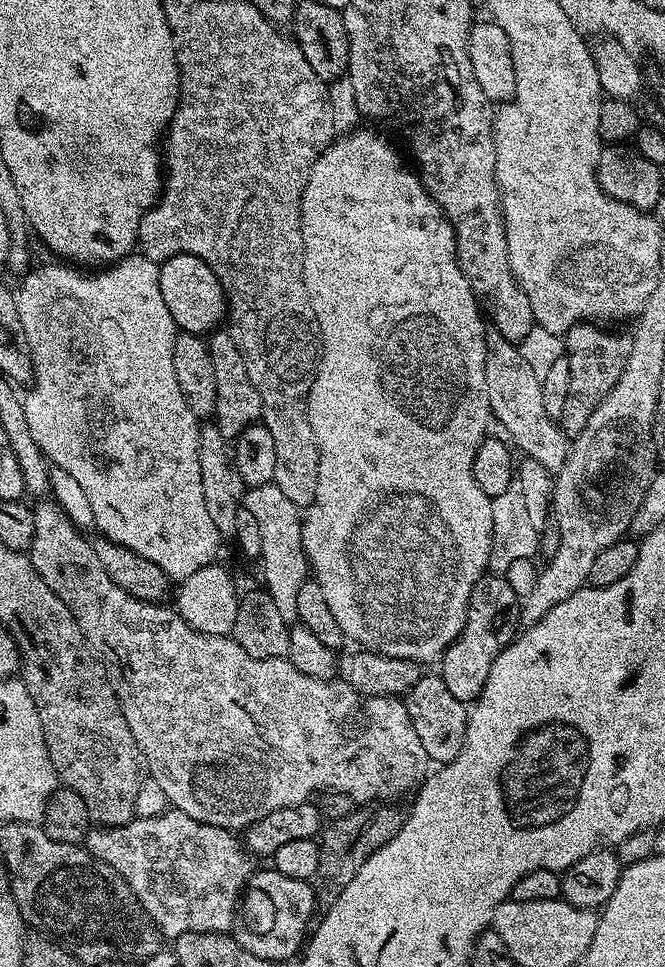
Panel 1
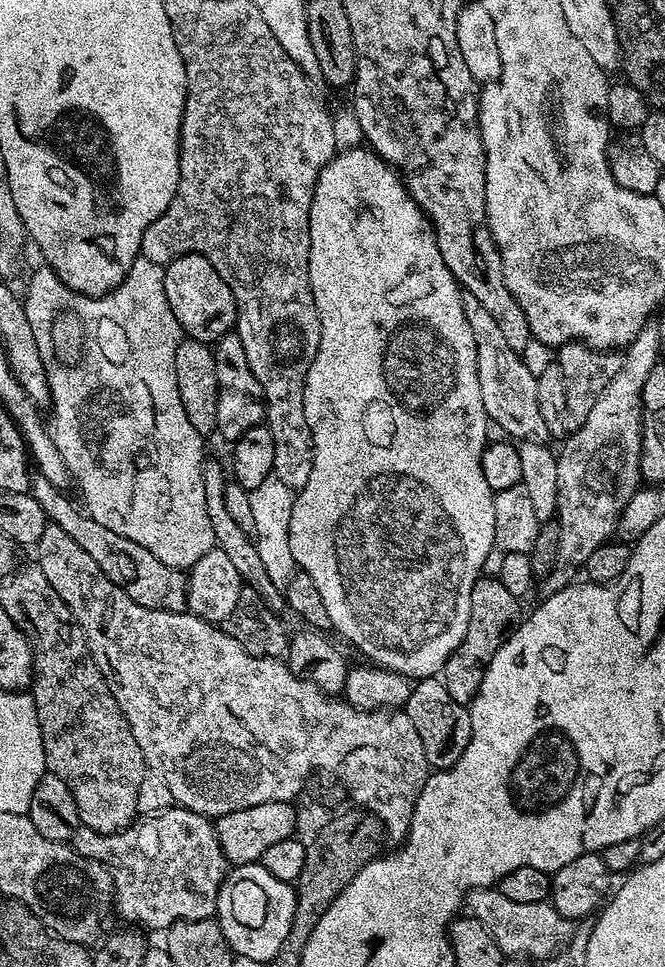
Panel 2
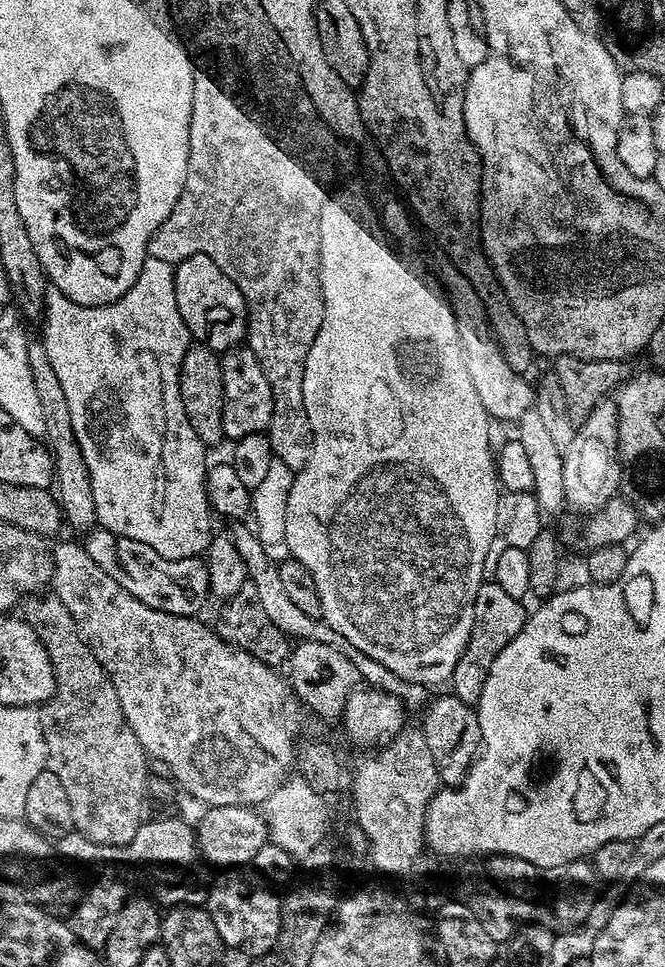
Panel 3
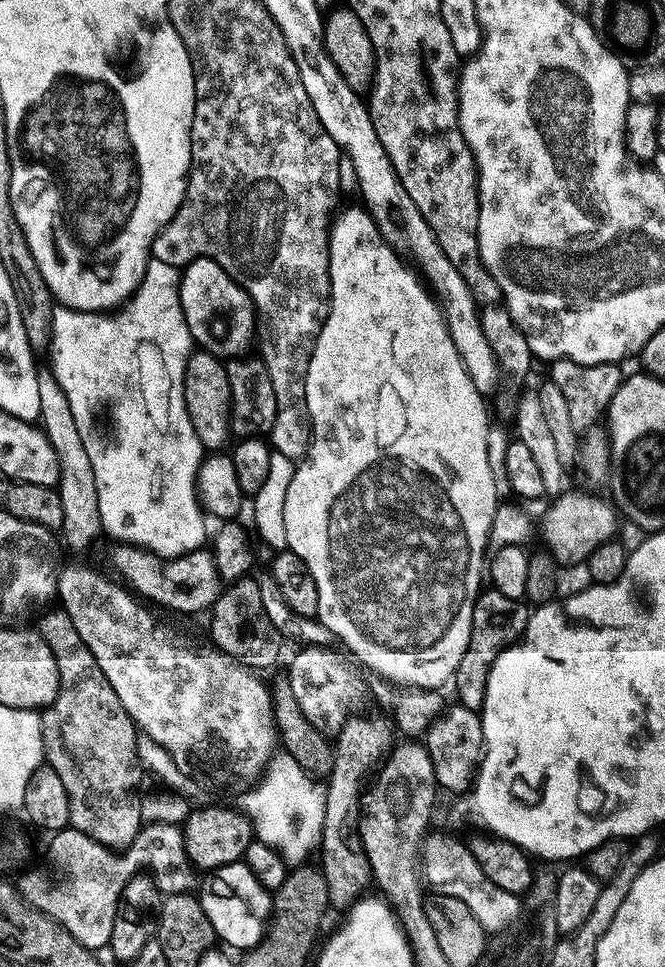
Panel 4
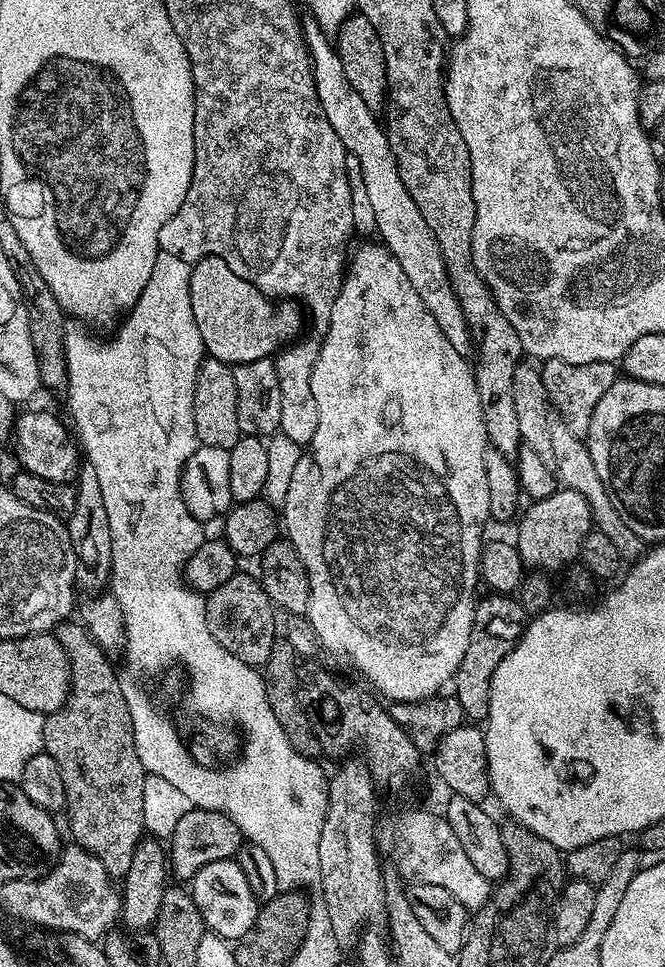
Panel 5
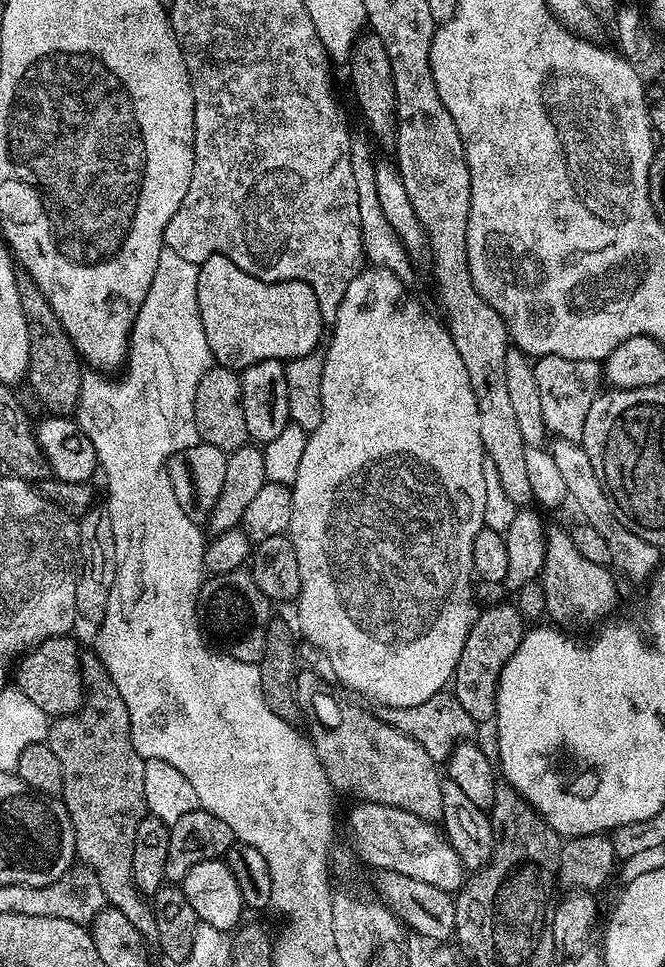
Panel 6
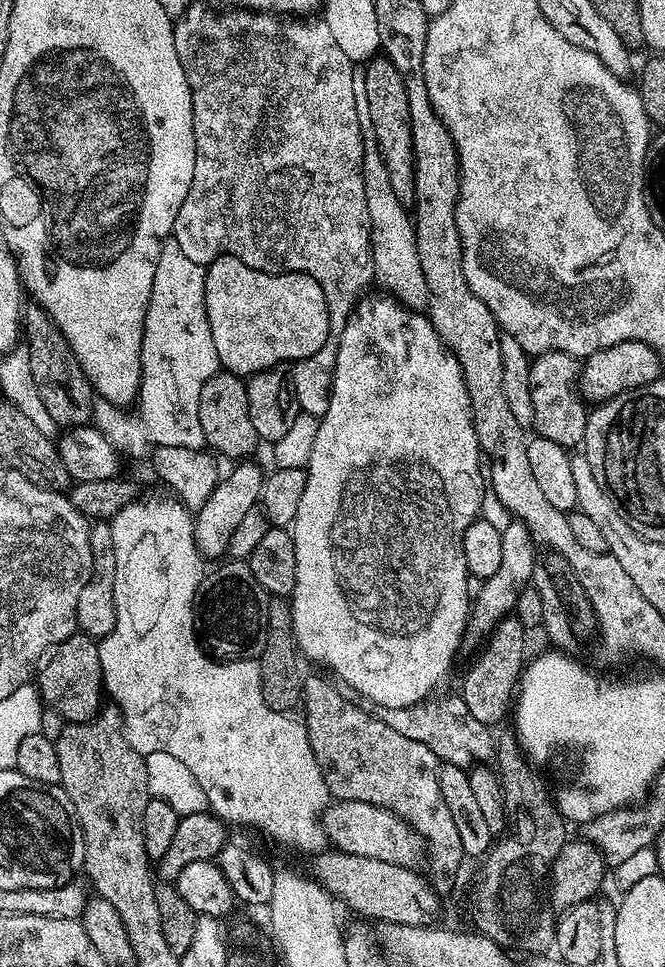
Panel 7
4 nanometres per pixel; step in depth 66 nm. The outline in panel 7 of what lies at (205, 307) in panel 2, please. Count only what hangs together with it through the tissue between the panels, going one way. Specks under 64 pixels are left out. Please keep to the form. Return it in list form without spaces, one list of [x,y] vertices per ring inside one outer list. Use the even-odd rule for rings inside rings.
[[[223,255],[205,267],[204,281],[210,338],[214,338],[214,350],[218,350],[223,371],[247,378],[267,368],[288,366],[297,360],[310,358],[310,354],[318,354],[322,346],[330,343],[333,331],[326,306],[326,294],[322,294],[322,286],[318,286],[318,282],[314,282],[314,278],[306,274],[254,270],[238,258]]]

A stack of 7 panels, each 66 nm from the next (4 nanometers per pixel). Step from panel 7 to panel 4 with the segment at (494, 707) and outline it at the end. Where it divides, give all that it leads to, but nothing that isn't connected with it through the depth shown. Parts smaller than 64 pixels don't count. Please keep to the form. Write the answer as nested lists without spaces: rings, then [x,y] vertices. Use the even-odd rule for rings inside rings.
[[[494,590],[481,591],[474,602],[474,614],[470,626],[470,642],[466,646],[466,654],[462,654],[462,662],[458,662],[458,670],[454,677],[456,696],[459,707],[480,712],[486,698],[486,686],[490,678],[490,670],[494,662],[507,648],[519,641],[528,625],[530,608],[524,600],[506,598],[506,594],[498,594]]]

